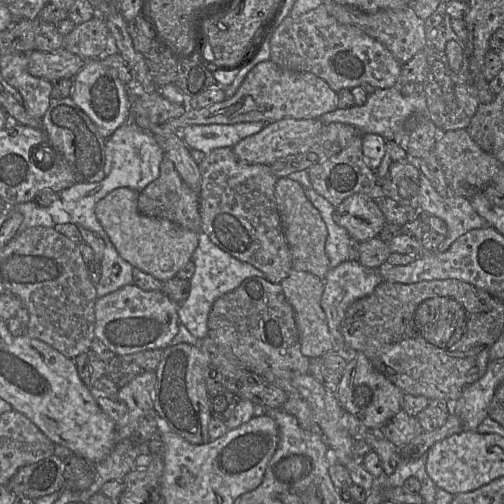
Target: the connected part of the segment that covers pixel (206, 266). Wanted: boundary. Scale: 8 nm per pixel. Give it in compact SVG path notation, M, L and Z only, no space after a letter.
M203 231L199 232L199 242L191 260L195 271L190 282L190 294L178 307L179 322L199 341L207 336L207 320L216 299L237 288L244 280L251 277L265 278L266 275L253 265L242 262L218 248Z

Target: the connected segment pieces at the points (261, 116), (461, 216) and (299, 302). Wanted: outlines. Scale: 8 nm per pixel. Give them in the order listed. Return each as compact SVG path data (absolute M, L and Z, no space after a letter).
M271 60L258 63L244 78L236 93L222 102L200 109L188 109L185 114L160 125L164 132L179 133L190 125L237 124L244 122L271 123L284 118L319 119L325 113L337 109L337 92L321 78L309 72L290 72L276 66Z
M420 173L419 210L441 218L447 224L444 242L434 253L445 252L460 236L473 229L486 228L487 221L472 207L468 198L450 194L443 197L437 193L426 176Z
M292 268L289 275L281 281L280 285L295 315L301 353L308 358L315 358L333 350L333 342L328 329L326 315L320 305L324 291L323 280L311 273L297 271Z

